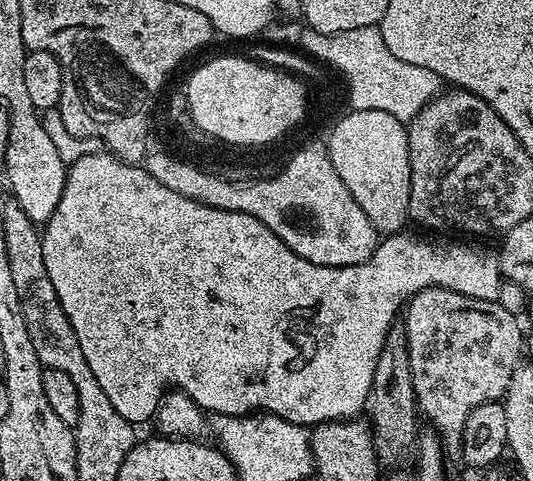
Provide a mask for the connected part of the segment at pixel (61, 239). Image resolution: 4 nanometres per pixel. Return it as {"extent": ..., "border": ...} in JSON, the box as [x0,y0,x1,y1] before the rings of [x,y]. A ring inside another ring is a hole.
{"extent":[41,152,502,428],"border":[[[98,152],[77,158],[68,167],[58,206],[48,222],[44,223],[41,243],[43,261],[47,263],[47,276],[51,276],[51,284],[55,284],[55,293],[59,295],[59,304],[63,304],[67,320],[71,320],[71,328],[75,328],[75,336],[79,336],[79,348],[83,348],[83,356],[91,367],[91,373],[95,375],[95,380],[99,380],[99,385],[103,387],[103,392],[107,392],[115,412],[119,412],[123,420],[134,424],[145,422],[148,418],[150,421],[156,415],[162,398],[172,388],[184,392],[196,406],[210,415],[264,412],[279,416],[291,424],[312,428],[321,422],[356,419],[360,415],[357,413],[366,409],[371,384],[375,380],[375,366],[379,364],[379,352],[383,352],[383,344],[391,338],[389,329],[396,318],[398,321],[405,303],[423,292],[423,288],[451,288],[451,292],[488,302],[496,302],[502,297],[501,259],[496,253],[476,250],[465,242],[424,242],[413,234],[405,233],[398,232],[382,237],[372,256],[359,264],[315,264],[287,248],[287,244],[283,244],[283,240],[279,240],[279,236],[275,236],[275,232],[271,232],[271,228],[267,228],[267,224],[263,224],[255,216],[211,208],[187,196],[179,196],[179,192],[171,192],[167,184],[159,184],[155,176],[145,171],[144,165],[123,162],[108,152]]]}

